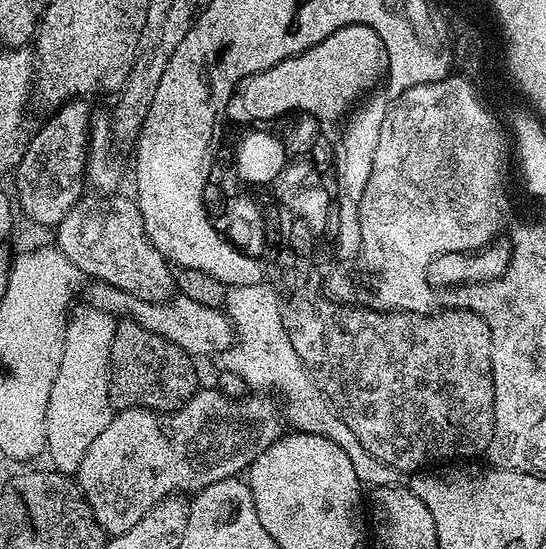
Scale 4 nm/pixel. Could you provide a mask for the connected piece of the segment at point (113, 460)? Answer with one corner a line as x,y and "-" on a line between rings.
203,387
172,413
157,413
153,409
138,407
118,410
109,427
89,443
89,451
85,451
85,459
81,459
77,482
105,533
124,533
139,522
145,511
166,497
178,493
191,495
226,477
239,477
251,468
261,451
278,441
284,433
285,421
274,396
248,395
234,401
220,393
218,388

